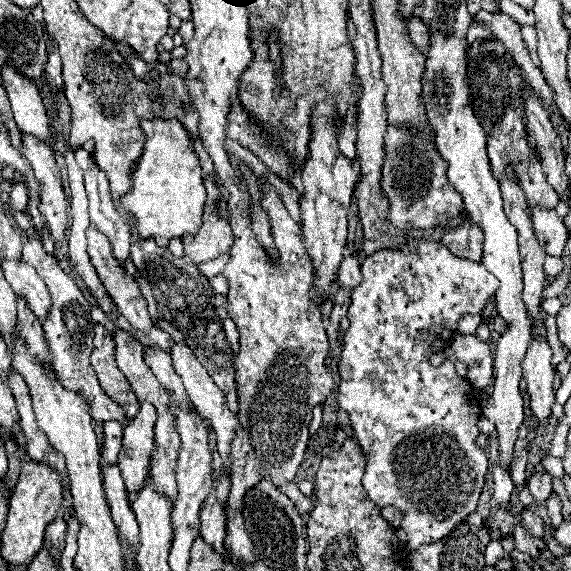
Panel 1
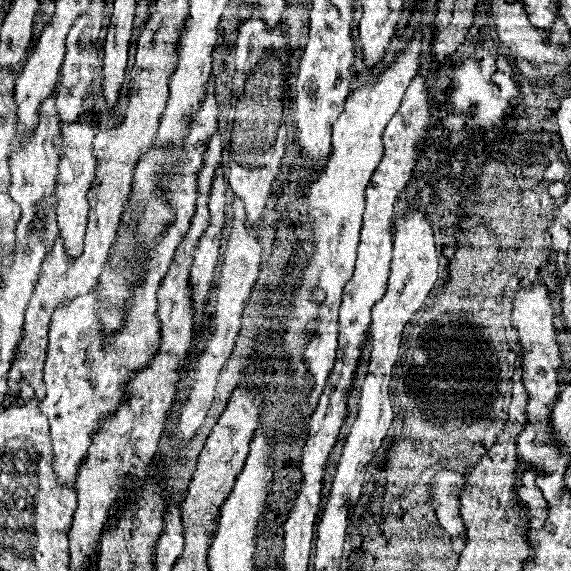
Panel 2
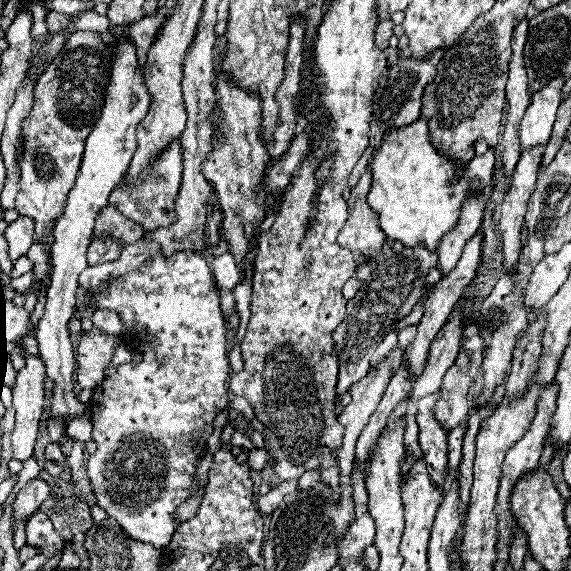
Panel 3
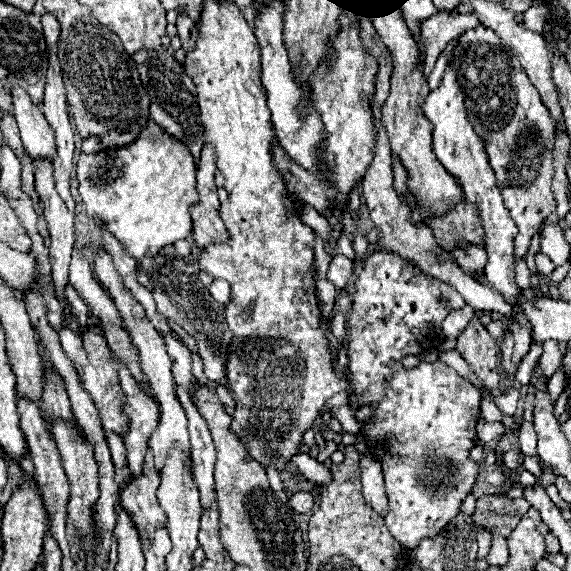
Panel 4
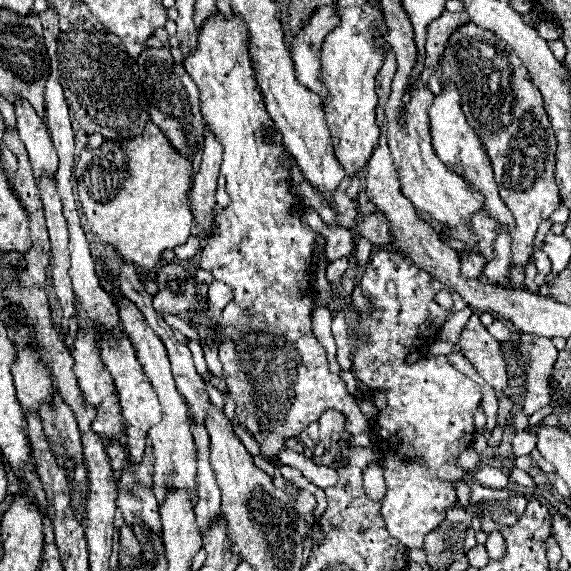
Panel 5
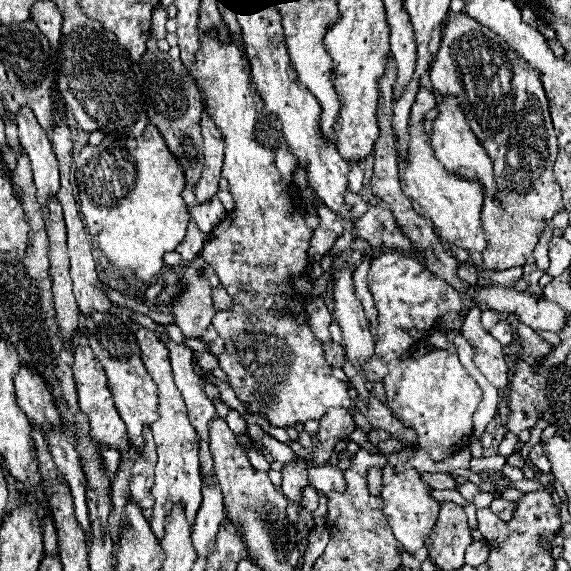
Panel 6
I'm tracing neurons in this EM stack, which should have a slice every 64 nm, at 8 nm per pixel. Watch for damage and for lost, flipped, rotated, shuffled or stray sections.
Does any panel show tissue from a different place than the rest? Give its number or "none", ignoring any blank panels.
2

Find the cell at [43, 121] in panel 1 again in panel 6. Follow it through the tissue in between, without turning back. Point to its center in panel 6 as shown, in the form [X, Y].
[39, 148]

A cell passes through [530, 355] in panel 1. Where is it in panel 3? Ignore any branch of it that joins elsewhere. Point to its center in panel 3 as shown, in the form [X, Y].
[27, 392]

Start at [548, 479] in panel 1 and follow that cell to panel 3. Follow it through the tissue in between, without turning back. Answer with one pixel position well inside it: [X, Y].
[34, 492]

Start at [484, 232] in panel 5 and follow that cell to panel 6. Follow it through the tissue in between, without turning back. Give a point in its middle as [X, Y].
[502, 97]

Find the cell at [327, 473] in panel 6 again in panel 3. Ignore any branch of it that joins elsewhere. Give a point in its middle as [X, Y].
[257, 459]

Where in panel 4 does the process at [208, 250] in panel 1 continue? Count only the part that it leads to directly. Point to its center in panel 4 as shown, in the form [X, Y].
[208, 229]

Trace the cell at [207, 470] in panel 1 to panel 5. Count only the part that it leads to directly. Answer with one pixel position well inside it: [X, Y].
[182, 540]

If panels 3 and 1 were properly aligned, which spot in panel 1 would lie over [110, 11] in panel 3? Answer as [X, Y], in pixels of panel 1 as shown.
[460, 11]

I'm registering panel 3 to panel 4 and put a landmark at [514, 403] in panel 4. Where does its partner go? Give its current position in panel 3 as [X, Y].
[56, 403]

